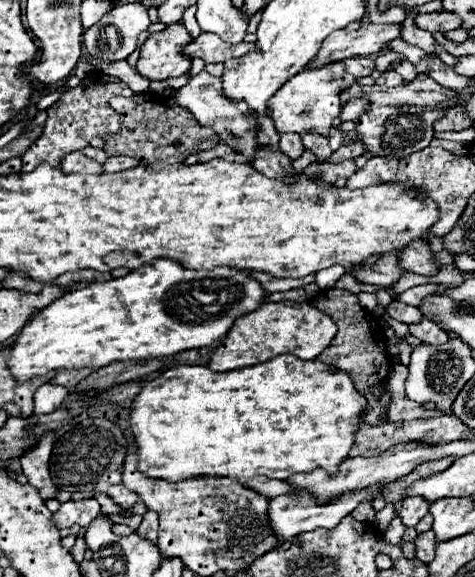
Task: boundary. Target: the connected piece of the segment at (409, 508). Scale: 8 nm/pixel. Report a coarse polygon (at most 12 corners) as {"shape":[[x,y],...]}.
{"shape":[[407,497],[399,517],[407,527],[415,527],[429,513],[429,501]]}

